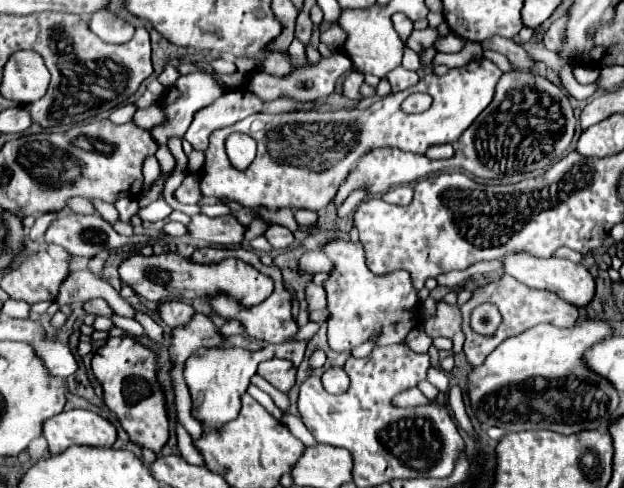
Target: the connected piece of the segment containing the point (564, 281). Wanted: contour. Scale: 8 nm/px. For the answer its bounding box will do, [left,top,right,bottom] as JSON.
[503,254,595,306]

